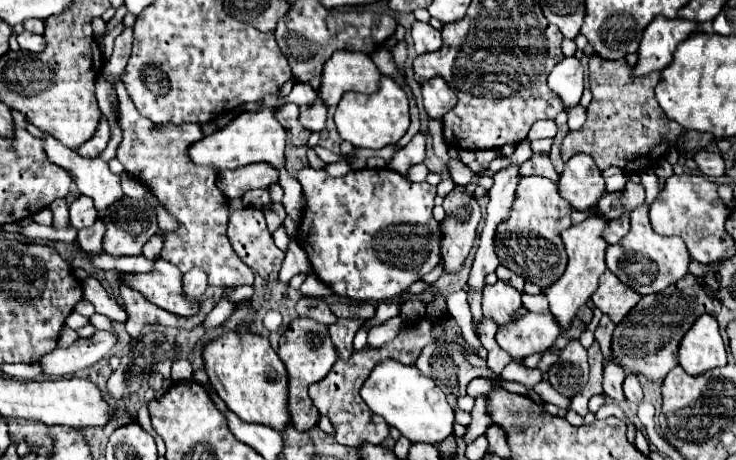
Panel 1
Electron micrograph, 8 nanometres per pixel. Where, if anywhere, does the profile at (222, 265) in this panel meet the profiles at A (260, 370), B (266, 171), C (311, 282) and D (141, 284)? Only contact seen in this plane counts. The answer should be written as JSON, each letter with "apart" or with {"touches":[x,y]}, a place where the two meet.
{"A":"apart","B":{"touches":[224,195]},"C":"apart","D":{"touches":[172,264]}}

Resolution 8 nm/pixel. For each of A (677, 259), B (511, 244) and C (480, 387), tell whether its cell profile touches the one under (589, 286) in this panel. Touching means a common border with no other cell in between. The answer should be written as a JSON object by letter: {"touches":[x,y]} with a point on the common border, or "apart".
{"A":{"touches":[605,257]},"B":{"touches":[566,254]},"C":"apart"}

